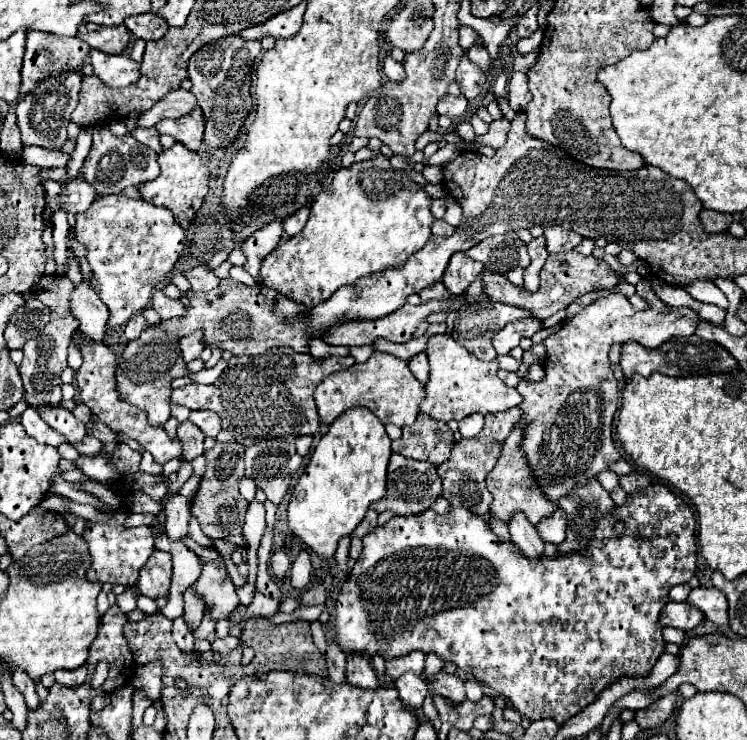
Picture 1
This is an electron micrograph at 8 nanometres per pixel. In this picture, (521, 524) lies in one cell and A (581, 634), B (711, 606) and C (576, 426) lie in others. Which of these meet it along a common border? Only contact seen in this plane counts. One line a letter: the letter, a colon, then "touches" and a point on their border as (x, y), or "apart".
A: touches (524, 554)
B: apart
C: apart

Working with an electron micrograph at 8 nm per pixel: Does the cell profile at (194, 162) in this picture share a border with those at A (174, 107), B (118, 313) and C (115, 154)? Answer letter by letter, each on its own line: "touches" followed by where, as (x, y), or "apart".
A: apart
B: touches (165, 208)
C: touches (157, 175)

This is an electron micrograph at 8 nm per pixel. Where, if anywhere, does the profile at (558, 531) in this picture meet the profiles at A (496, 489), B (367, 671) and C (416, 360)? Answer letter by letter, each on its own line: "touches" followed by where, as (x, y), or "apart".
A: touches (545, 517)
B: apart
C: apart

